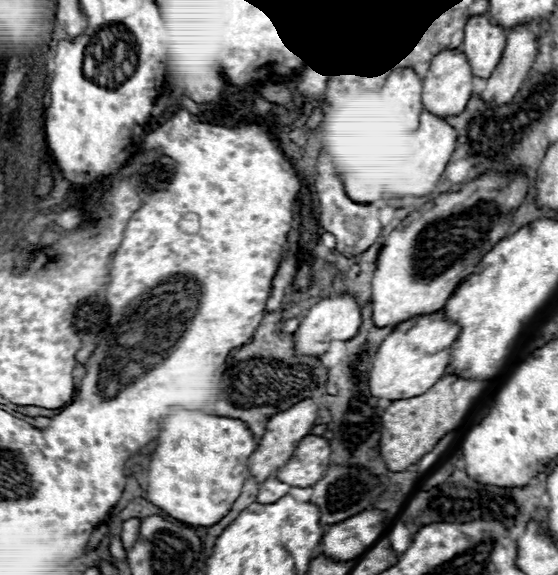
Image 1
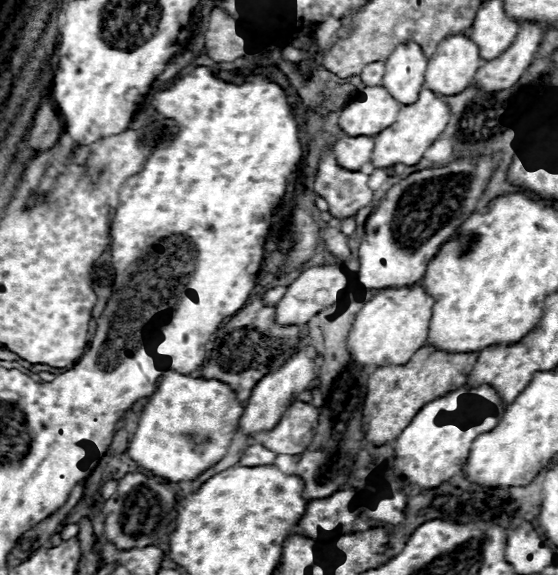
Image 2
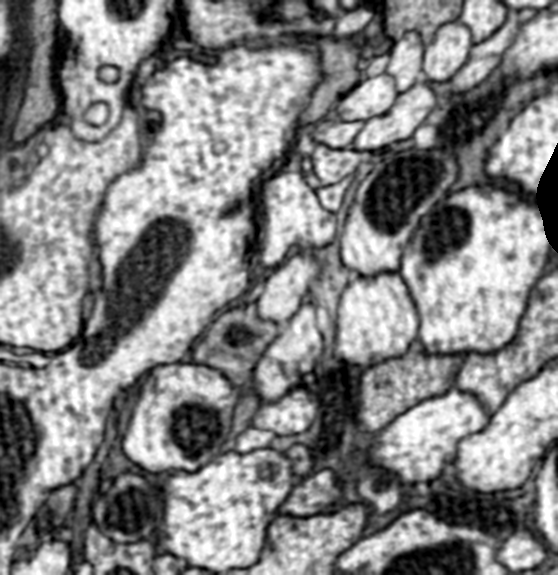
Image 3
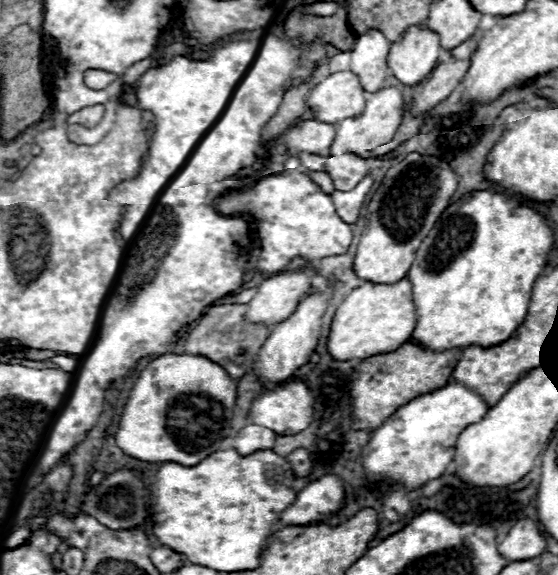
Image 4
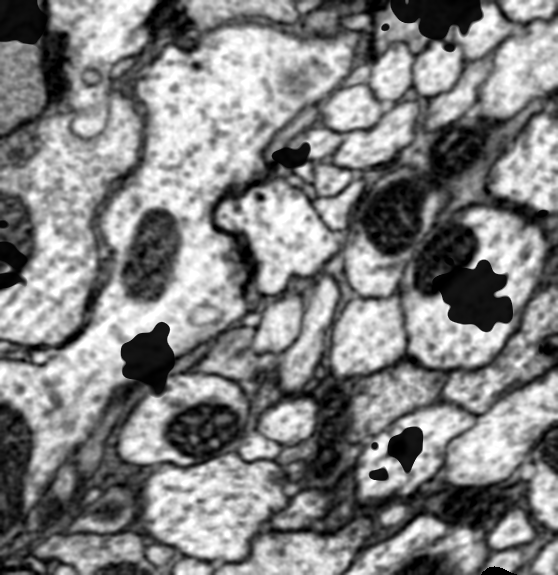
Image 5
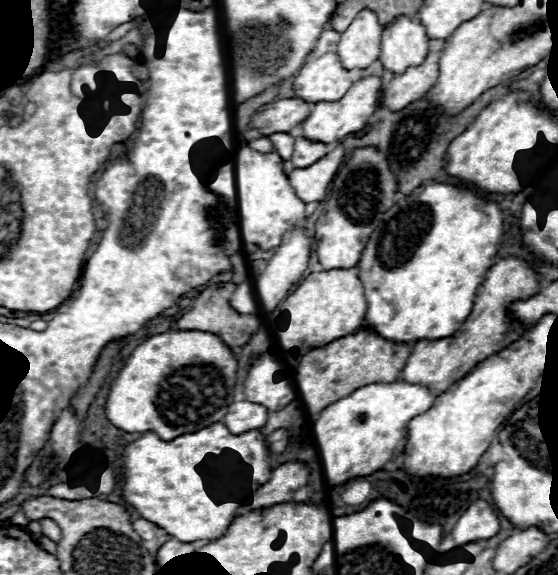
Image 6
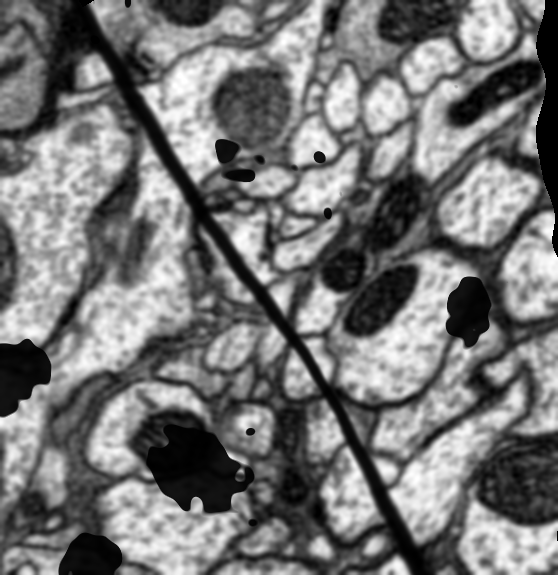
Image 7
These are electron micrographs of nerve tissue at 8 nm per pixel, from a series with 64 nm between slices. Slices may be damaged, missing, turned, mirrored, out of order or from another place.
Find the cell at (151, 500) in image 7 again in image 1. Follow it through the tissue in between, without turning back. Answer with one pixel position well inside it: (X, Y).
(259, 565)

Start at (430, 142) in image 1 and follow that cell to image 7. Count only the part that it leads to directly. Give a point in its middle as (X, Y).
(319, 192)

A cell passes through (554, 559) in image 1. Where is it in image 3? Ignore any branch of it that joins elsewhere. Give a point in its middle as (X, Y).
(522, 553)

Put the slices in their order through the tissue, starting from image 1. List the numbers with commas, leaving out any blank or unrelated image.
1, 2, 3, 4, 5, 6, 7

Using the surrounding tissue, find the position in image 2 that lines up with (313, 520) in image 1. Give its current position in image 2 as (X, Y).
(300, 493)

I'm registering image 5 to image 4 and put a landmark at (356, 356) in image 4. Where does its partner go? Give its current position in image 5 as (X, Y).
(359, 369)

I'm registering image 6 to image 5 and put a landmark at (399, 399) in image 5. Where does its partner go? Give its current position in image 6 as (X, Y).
(362, 366)

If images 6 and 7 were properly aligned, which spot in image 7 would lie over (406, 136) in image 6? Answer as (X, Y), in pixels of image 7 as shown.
(398, 199)

